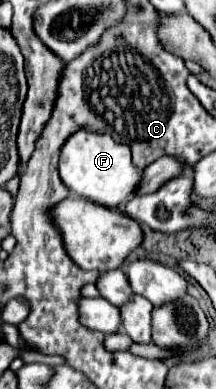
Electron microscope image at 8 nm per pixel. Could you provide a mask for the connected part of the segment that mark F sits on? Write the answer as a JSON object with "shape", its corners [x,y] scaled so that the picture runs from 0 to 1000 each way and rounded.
{"shape":[[[366,334],[292,375],[273,442],[292,473],[329,494],[514,535],[560,530],[597,504],[616,504],[662,458],[662,432],[616,422],[606,380],[588,370],[542,370],[514,344],[440,344],[403,334]]]}

